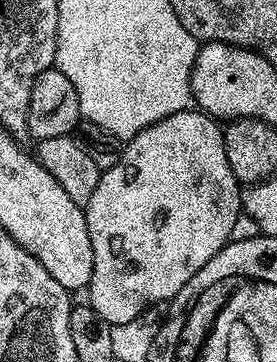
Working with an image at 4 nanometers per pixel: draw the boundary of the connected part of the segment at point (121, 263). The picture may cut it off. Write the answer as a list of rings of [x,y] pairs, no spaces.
[[[186,110],[176,112],[151,126],[142,128],[139,134],[135,134],[121,148],[121,157],[115,162],[115,166],[104,169],[99,178],[99,186],[95,186],[95,194],[91,194],[91,202],[84,205],[85,221],[87,222],[87,234],[91,234],[91,254],[93,255],[93,269],[91,270],[91,282],[87,289],[87,303],[93,307],[95,314],[103,318],[108,324],[122,324],[131,322],[140,312],[146,312],[151,307],[164,305],[187,286],[187,282],[219,250],[230,243],[234,235],[233,227],[237,224],[237,216],[242,215],[241,211],[241,194],[242,185],[238,184],[235,174],[231,174],[231,166],[227,166],[227,154],[223,146],[223,128],[214,117],[208,112],[200,110]]]

